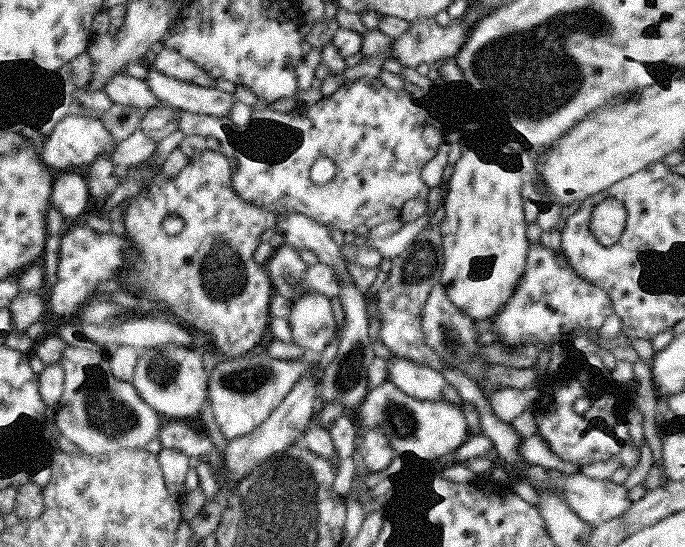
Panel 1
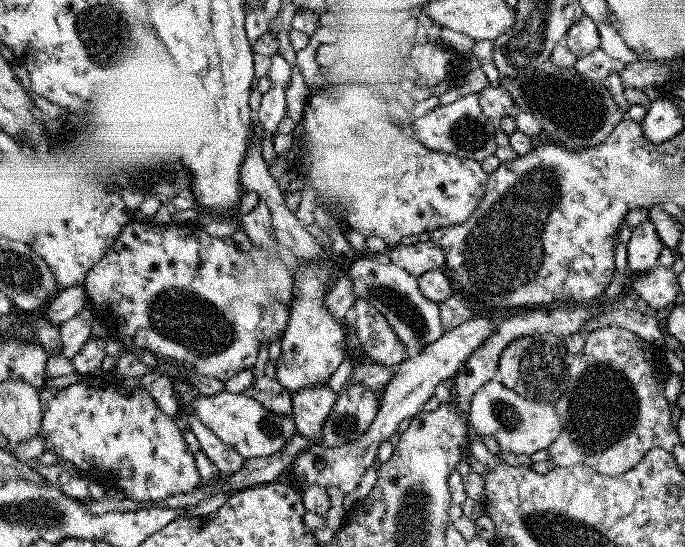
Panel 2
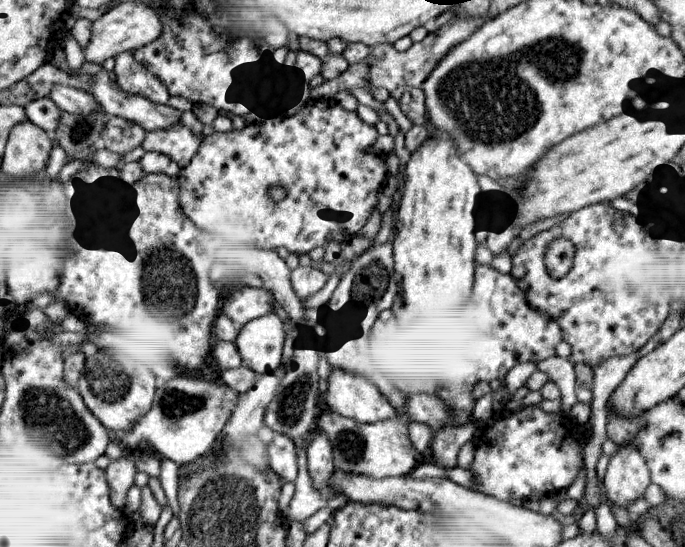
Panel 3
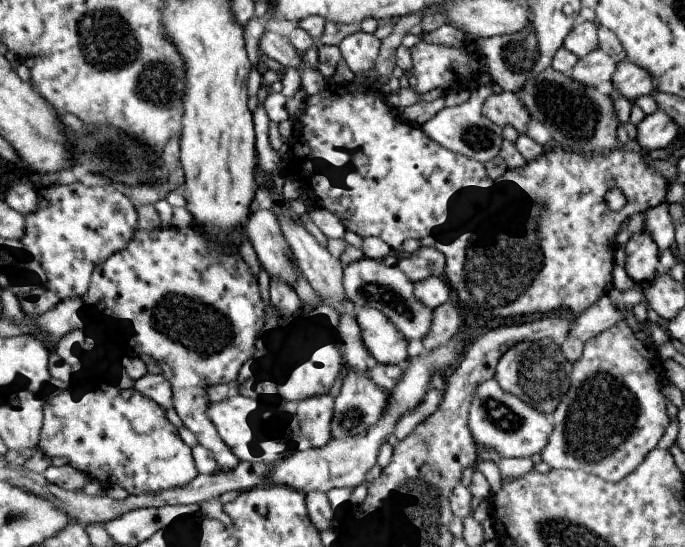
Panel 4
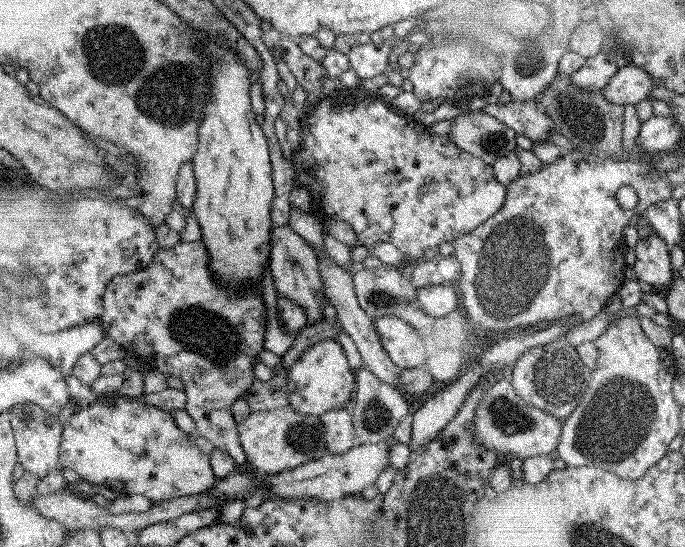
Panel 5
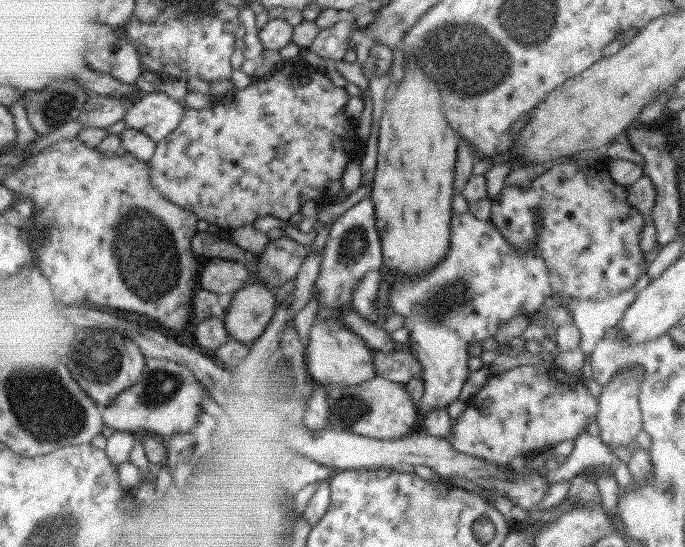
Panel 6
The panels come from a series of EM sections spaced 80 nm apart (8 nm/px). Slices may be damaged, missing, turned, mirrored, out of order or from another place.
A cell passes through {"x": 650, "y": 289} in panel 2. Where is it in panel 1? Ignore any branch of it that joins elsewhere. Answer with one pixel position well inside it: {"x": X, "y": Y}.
{"x": 27, "y": 308}

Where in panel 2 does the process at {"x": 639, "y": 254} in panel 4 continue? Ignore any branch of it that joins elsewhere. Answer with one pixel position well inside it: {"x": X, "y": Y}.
{"x": 644, "y": 248}

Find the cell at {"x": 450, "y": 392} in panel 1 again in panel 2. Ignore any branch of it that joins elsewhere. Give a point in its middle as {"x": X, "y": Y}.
{"x": 313, "y": 345}

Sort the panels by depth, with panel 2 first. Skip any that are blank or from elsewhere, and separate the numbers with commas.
2, 4, 5, 6, 3, 1

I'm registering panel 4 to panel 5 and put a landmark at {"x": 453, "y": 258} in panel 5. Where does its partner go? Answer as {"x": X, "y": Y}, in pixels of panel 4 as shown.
{"x": 440, "y": 256}

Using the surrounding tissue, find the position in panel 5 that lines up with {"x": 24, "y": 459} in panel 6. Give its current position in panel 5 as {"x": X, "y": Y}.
{"x": 634, "y": 478}

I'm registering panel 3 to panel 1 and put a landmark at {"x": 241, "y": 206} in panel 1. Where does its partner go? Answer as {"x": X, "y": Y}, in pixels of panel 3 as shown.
{"x": 193, "y": 226}

